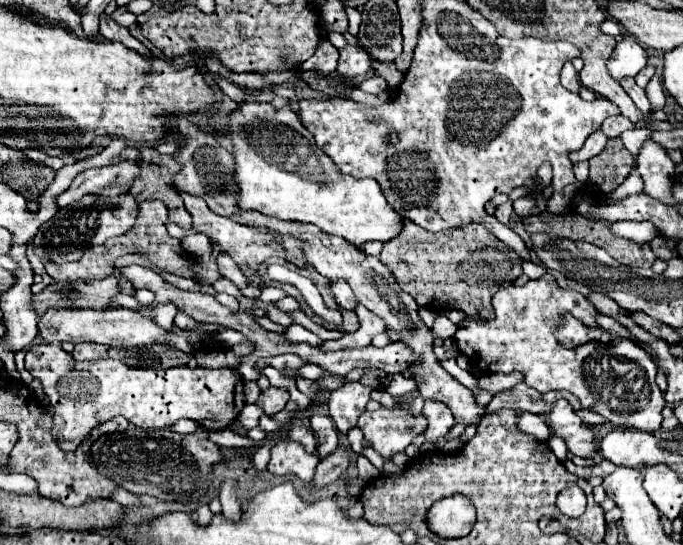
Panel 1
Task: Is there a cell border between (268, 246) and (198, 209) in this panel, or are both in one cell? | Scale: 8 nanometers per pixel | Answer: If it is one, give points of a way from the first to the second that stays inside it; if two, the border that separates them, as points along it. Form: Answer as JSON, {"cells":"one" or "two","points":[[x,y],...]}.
{"cells":"one","points":[[248,250]]}

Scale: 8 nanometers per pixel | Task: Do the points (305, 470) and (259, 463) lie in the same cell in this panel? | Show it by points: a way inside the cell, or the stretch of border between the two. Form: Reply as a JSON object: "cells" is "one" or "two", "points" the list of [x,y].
{"cells":"two","points":[[266,472],[268,463],[271,459],[272,447],[275,444],[277,444],[277,442],[279,442],[280,438]]}

